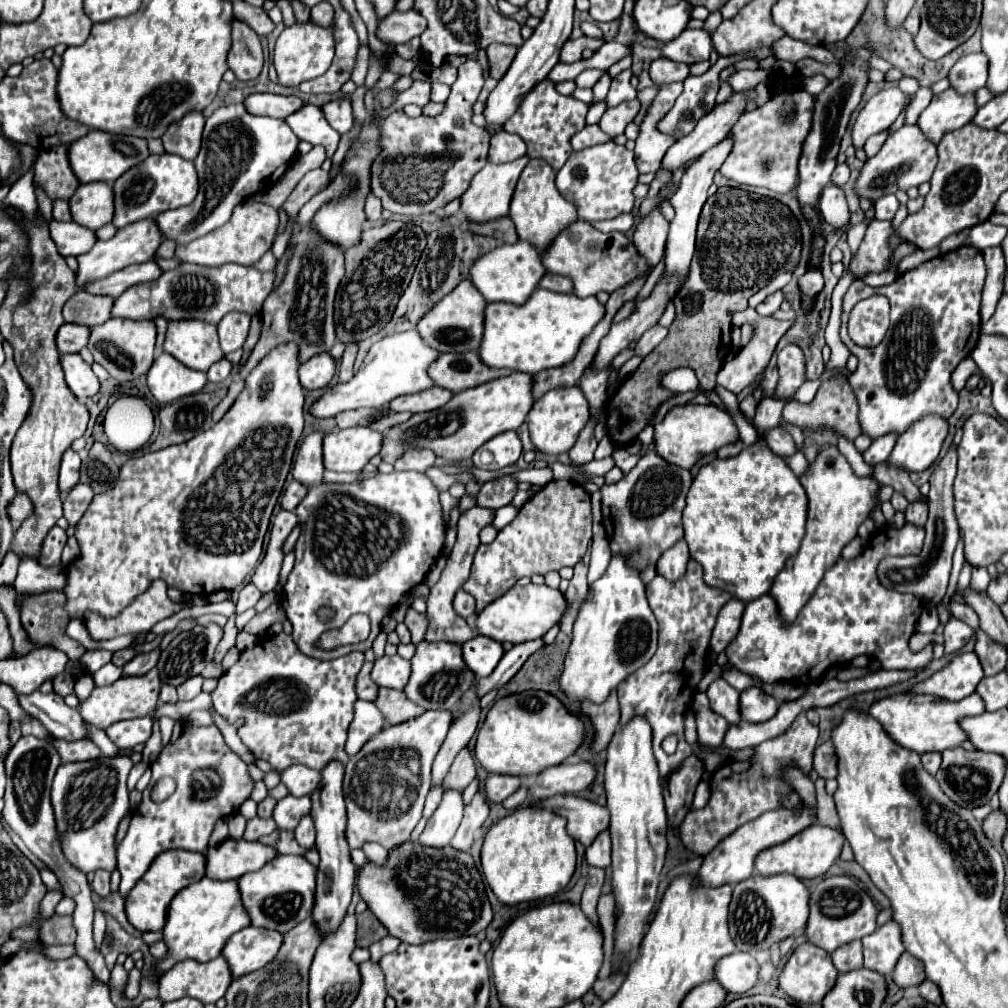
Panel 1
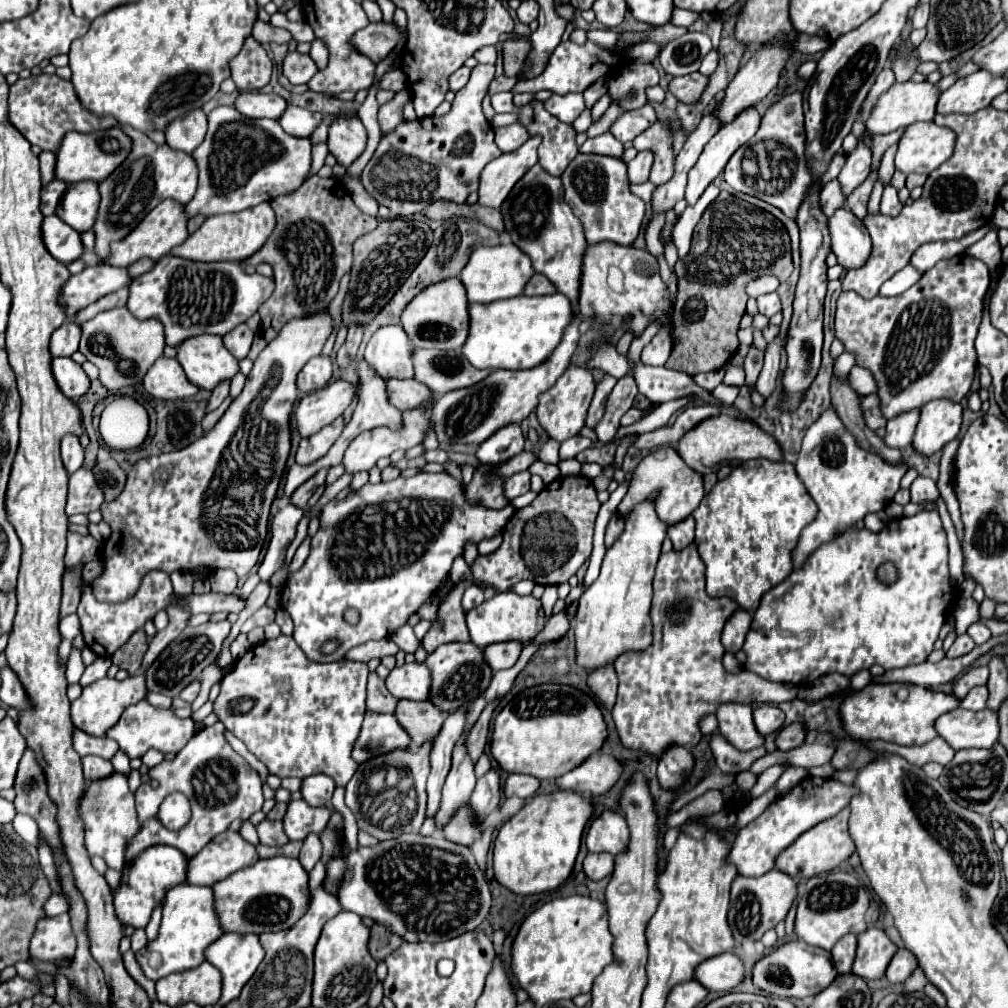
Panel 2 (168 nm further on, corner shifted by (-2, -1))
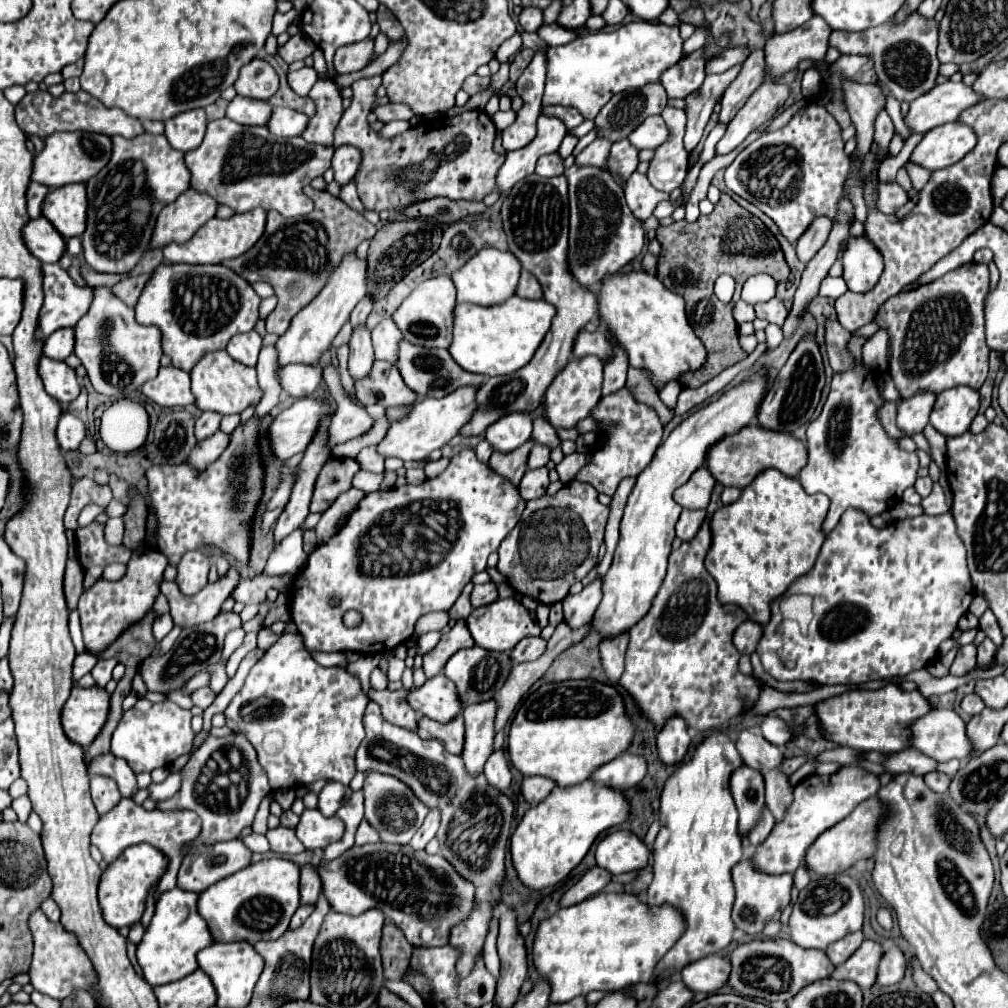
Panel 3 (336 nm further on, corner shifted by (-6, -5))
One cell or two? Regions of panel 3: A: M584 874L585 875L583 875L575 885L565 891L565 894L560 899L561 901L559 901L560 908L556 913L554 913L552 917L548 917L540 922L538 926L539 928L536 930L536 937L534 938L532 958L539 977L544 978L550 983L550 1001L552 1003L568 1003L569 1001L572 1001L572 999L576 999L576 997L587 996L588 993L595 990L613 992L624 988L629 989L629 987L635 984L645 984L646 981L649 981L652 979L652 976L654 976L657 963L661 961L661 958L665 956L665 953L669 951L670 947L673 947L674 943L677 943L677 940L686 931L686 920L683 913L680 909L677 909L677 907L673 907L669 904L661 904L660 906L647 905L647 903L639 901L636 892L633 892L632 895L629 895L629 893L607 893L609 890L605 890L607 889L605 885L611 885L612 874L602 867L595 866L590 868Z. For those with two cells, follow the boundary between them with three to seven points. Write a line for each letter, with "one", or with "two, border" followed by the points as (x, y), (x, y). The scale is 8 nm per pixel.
A: two, border (605, 890), (596, 892), (571, 906), (560, 908)

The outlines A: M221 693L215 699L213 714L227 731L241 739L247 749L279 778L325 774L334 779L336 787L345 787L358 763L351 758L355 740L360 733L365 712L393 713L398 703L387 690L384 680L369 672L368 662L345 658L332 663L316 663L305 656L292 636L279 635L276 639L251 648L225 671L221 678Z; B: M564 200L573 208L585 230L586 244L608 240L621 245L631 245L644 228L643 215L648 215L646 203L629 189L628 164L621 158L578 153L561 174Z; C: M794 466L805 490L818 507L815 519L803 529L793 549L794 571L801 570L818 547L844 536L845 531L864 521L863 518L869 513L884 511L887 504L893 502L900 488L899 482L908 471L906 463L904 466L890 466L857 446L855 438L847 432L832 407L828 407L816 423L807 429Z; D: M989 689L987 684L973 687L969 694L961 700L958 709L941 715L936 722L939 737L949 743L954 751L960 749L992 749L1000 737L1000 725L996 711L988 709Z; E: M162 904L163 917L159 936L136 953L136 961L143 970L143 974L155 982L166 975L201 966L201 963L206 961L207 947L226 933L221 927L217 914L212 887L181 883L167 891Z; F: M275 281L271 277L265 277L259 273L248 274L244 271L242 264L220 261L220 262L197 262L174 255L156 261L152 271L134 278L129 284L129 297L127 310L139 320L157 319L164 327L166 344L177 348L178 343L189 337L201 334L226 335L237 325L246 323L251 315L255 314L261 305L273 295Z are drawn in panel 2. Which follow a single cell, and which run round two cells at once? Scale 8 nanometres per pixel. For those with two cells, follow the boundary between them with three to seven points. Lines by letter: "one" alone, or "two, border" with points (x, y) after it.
A: two, border (369, 672), (365, 685), (366, 709)
B: one
C: one
D: two, border (960, 707), (975, 711), (987, 708)
E: one
F: one

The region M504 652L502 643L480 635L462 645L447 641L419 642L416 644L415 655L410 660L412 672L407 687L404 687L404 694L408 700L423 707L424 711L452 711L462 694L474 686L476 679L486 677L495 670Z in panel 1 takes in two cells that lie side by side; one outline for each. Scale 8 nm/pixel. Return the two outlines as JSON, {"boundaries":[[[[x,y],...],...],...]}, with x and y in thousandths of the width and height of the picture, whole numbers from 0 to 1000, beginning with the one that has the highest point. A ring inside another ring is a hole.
{"boundaries":[[[[471,631],[458,639],[459,654],[464,664],[471,668],[472,674],[487,669],[500,647],[498,638],[483,631]]],[[[423,637],[413,639],[412,650],[408,656],[408,672],[401,688],[405,694],[424,704],[446,704],[452,702],[460,687],[472,678],[471,668],[461,659],[458,640],[450,637]]]]}

